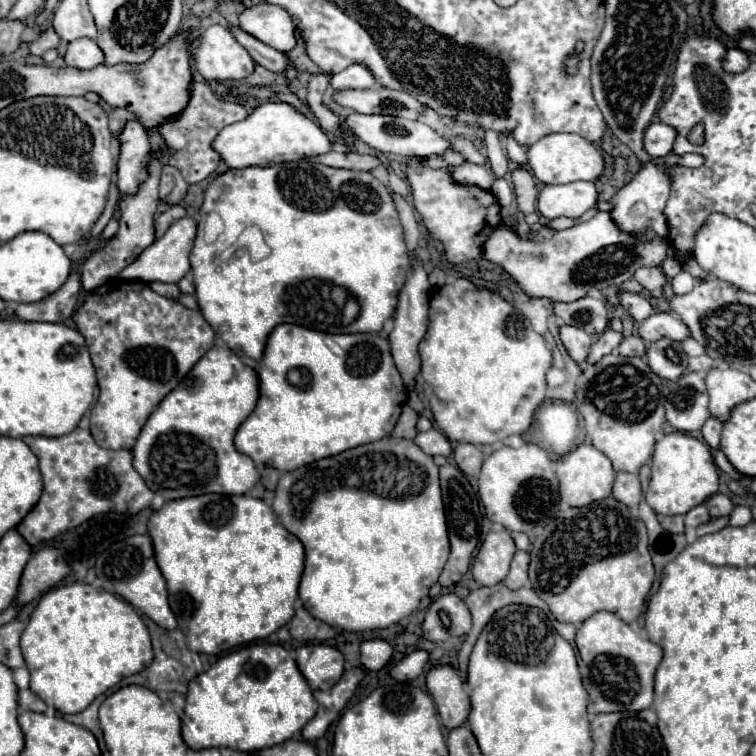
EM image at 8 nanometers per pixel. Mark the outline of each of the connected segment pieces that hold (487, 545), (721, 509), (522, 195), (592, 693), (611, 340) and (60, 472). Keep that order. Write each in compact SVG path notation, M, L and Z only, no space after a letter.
M506 529L490 531L472 565L474 581L478 585L488 585L488 587L504 581L514 553L516 553L516 545L510 531Z
M722 493L712 495L712 497L706 501L706 507L708 507L708 511L710 511L712 517L724 517L724 515L730 515L732 509L734 509L730 497L726 497L726 495L722 495Z
M516 167L510 171L512 183L514 183L514 193L516 193L516 203L520 207L536 207L536 179L526 167Z
M598 611L580 625L576 633L576 647L582 663L588 667L584 671L584 687L590 697L590 713L642 711L652 705L654 675L662 659L660 645L644 639L614 613Z
M606 329L606 331L598 337L598 341L590 347L590 353L588 353L586 363L590 363L590 365L598 363L604 355L616 351L616 347L620 345L620 341L622 341L622 333L616 333L616 331L612 331L612 329Z
M84 415L82 421L78 423L78 427L68 433L58 437L60 441L54 441L54 437L22 437L22 441L32 449L32 453L38 457L40 463L40 471L44 477L44 491L42 497L38 501L40 509L48 509L50 515L58 515L62 519L58 521L68 521L68 523L82 523L94 515L100 513L108 513L108 511L116 511L116 513L128 513L128 515L136 515L142 509L150 507L154 493L146 487L146 483L142 481L142 477L136 473L136 469L132 467L132 451L128 449L120 449L120 451L112 451L112 449L102 449L96 445L96 441L90 435L88 429L88 417Z

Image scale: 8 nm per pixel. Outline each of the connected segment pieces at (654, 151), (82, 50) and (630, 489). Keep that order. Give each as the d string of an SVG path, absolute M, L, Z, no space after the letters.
M652 123L644 133L644 149L652 157L662 157L672 153L678 131L666 123Z
M76 39L68 43L64 61L76 69L94 69L104 63L104 51L100 51L94 39Z
M618 473L616 481L614 481L614 489L612 495L622 501L624 505L628 505L630 509L638 505L640 497L642 497L642 487L640 487L640 477L638 473Z

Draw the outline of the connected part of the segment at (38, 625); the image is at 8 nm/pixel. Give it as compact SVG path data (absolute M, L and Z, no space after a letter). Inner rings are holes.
M68 583L46 591L30 615L20 647L30 671L30 689L62 713L84 711L122 677L152 663L148 627L134 607L86 583Z

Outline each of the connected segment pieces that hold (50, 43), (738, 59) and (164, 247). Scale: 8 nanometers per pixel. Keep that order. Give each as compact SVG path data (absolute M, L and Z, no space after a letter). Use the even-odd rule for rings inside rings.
M48 27L46 31L42 31L30 45L30 53L32 55L42 55L48 49L54 49L60 45L60 37L56 35L56 31L52 27Z
M728 49L722 65L724 65L724 69L726 69L728 73L742 73L742 71L746 71L746 69L750 67L750 59L748 59L748 55L746 55L744 51L740 51L740 49Z
M192 217L178 219L170 225L170 229L164 233L164 237L156 239L150 247L146 247L124 271L120 271L120 277L126 281L142 281L142 283L178 283L188 271L190 271L190 251L196 237L196 223Z

